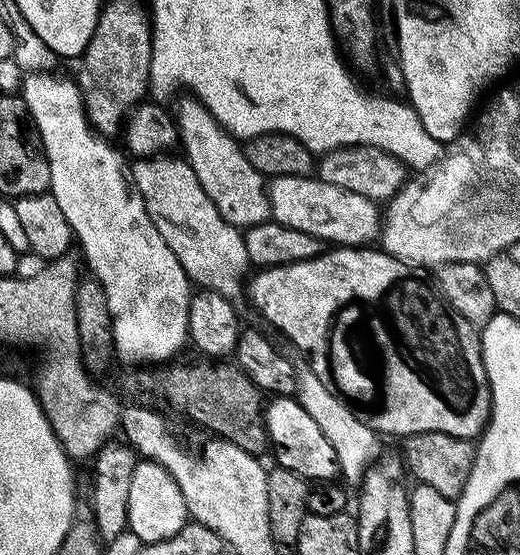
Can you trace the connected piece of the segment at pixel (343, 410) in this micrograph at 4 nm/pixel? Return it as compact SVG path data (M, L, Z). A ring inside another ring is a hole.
M307 368L299 371L300 379L296 394L302 408L306 408L306 413L318 424L319 430L325 434L326 440L330 440L330 448L334 448L334 456L340 465L339 477L345 483L353 482L359 484L364 481L364 473L368 471L369 466L381 457L380 444L381 437L376 431L371 430L358 416L344 403L344 399L339 394L332 394L318 376Z

